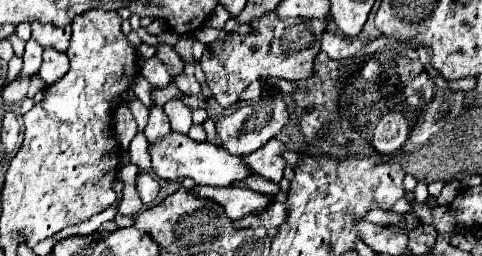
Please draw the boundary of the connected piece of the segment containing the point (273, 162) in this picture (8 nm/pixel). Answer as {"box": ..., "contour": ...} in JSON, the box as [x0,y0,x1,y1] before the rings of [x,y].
{"box":[243,139,287,183],"contour":[[[271,139],[267,145],[257,149],[249,157],[243,157],[243,161],[245,165],[249,165],[249,169],[253,169],[253,175],[263,177],[271,183],[279,183],[283,179],[283,169],[287,165],[287,161],[283,159],[283,151],[285,145],[277,139]]]}

